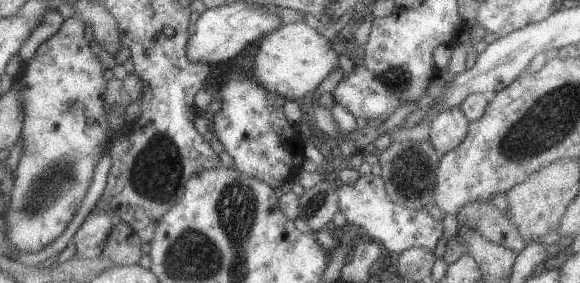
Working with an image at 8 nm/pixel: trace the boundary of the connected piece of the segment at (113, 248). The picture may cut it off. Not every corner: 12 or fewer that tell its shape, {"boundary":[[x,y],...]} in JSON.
{"boundary":[[115,222],[102,256],[116,265],[137,265],[142,240],[130,224]]}

